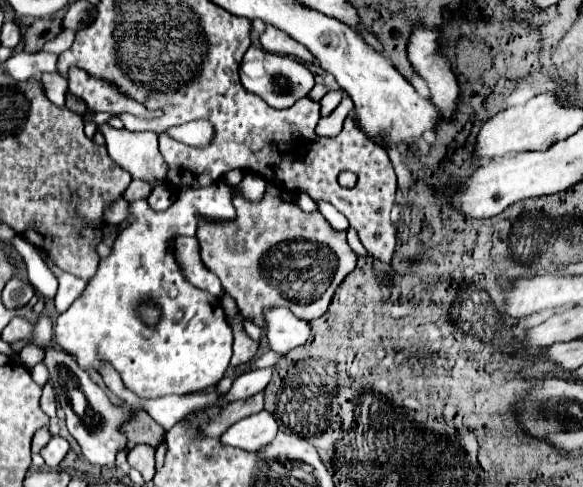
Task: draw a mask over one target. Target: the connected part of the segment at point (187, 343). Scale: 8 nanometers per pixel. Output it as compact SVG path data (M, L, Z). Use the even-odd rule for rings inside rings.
M223 181L207 185L207 187L199 187L199 189L183 187L179 191L177 201L167 211L153 211L149 207L147 199L135 201L131 205L131 217L137 215L137 219L117 235L111 255L107 259L101 259L99 269L97 269L95 277L87 283L85 291L77 297L77 301L65 313L61 313L57 317L55 327L53 327L57 345L61 349L73 353L77 363L83 369L97 371L101 363L109 363L111 367L117 367L125 387L143 399L161 397L161 395L169 395L169 393L177 393L177 395L197 393L197 391L205 391L205 389L217 385L229 367L233 331L231 331L229 323L225 321L221 301L213 295L207 295L205 291L199 291L197 287L191 287L191 283L187 283L183 269L179 267L179 263L175 259L173 239L177 235L196 235L195 215L197 213L209 220L233 219L235 217L235 207L231 203L231 195L235 195L233 191L235 191L235 187L229 187ZM139 299L143 299L143 301L151 299L153 303L157 303L161 307L163 317L157 327L145 327L141 323L141 319L137 317Z

